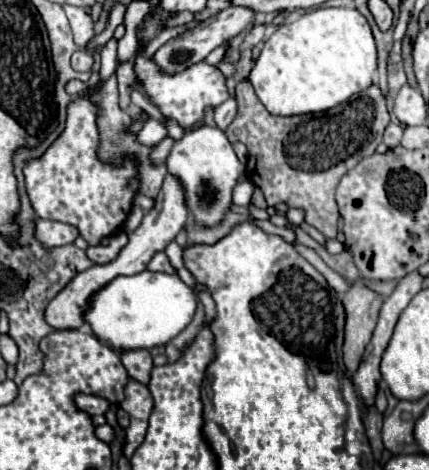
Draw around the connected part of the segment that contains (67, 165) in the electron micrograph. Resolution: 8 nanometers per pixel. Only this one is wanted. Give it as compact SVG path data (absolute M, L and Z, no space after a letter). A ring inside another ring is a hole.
M87 96L75 98L67 110L65 132L43 154L43 158L31 160L25 166L27 194L37 216L77 226L91 246L99 244L101 238L115 234L115 230L123 226L137 188L137 162L133 158L123 166L101 164L95 158L99 144L95 114L95 104L91 104Z

